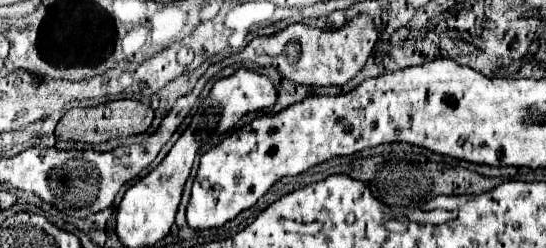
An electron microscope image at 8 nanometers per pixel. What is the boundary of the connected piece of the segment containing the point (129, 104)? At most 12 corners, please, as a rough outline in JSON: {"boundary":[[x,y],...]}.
{"boundary":[[137,100],[71,108],[59,140],[109,142],[147,132],[153,110]]}

